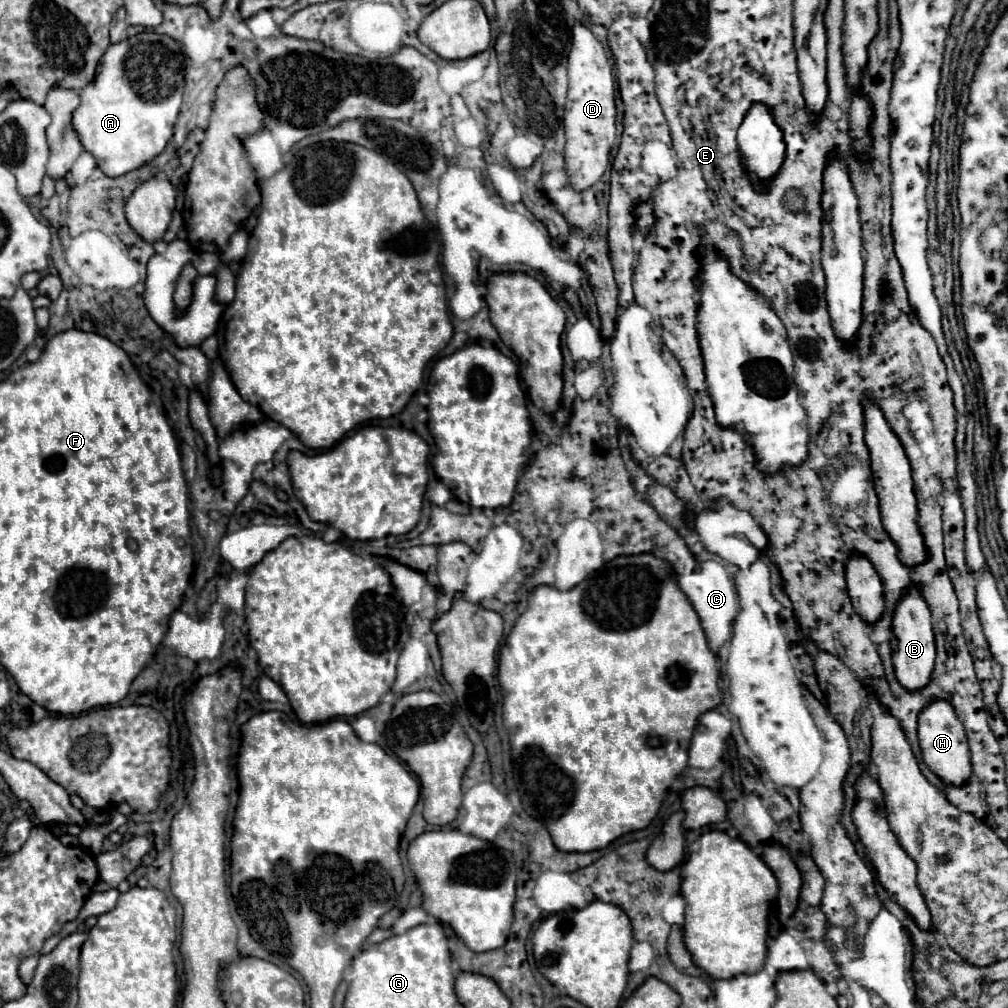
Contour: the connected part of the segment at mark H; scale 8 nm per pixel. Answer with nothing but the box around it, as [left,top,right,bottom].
[917,700,971,786]

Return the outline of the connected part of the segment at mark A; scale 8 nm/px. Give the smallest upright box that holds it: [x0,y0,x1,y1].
[73,32,185,176]

